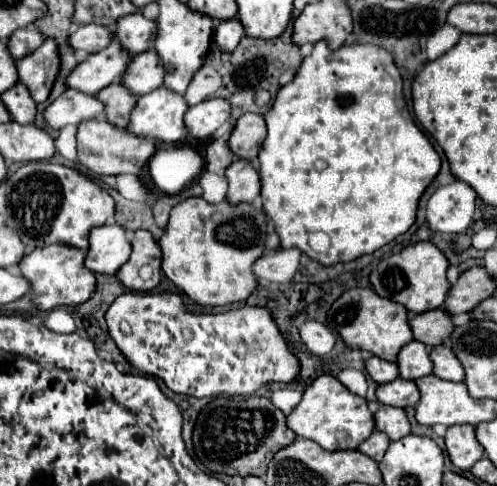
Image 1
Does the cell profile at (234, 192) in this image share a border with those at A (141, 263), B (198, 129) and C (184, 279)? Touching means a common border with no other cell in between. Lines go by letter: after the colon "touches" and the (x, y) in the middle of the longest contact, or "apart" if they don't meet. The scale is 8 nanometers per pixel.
A: apart
B: apart
C: touches (238, 202)

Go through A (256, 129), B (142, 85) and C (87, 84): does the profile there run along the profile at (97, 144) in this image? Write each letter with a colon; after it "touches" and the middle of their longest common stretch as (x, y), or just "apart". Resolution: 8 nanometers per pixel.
A: apart
B: apart
C: apart

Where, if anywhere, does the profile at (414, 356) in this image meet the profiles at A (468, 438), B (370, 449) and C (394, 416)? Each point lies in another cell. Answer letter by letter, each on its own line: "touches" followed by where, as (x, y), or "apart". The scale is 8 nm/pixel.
A: apart
B: apart
C: apart

